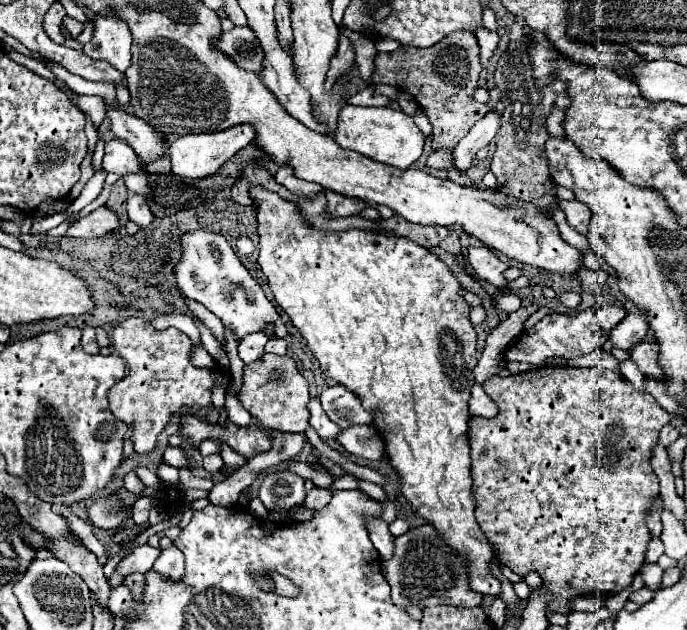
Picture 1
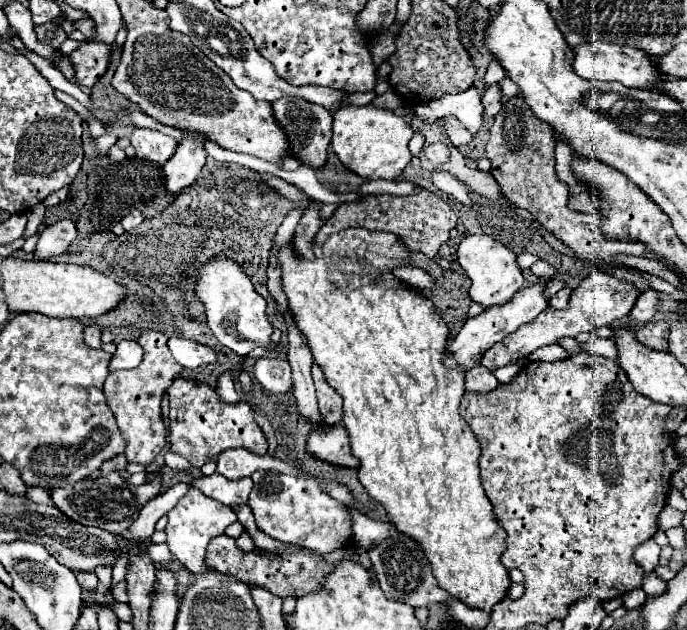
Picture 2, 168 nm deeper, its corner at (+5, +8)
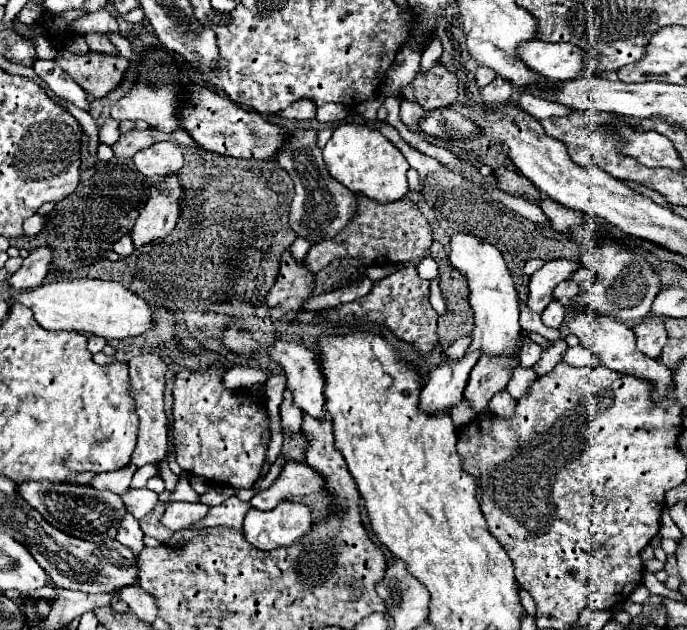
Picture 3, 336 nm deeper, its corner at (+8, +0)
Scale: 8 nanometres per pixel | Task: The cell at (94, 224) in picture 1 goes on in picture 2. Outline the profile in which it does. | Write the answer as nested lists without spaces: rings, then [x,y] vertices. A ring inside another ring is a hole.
[[[60,220],[48,226],[36,244],[36,258],[50,260],[62,254],[78,236],[78,226],[74,220]]]

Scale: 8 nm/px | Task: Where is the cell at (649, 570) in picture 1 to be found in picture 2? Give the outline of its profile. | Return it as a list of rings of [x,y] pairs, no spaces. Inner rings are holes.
[[[648,572],[644,574],[644,580],[642,580],[642,590],[648,594],[648,596],[654,596],[654,594],[662,594],[666,588],[666,582],[656,576],[656,572]]]

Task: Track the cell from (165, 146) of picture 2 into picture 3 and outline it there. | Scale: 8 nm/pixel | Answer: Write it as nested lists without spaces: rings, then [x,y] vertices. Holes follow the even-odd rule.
[[[171,140],[157,142],[151,148],[137,152],[133,162],[137,170],[149,178],[163,178],[167,174],[177,174],[185,164],[181,146]]]

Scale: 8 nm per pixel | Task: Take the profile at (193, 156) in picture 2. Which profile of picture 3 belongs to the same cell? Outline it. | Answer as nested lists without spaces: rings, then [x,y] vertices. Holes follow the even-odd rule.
[[[175,174],[165,176],[161,180],[163,190],[167,190],[167,194],[161,194],[157,188],[151,190],[151,198],[145,204],[145,208],[141,210],[133,230],[131,230],[131,240],[133,246],[139,248],[143,244],[155,242],[155,240],[163,240],[165,236],[169,236],[179,220],[179,196],[183,194],[183,188],[177,180]]]

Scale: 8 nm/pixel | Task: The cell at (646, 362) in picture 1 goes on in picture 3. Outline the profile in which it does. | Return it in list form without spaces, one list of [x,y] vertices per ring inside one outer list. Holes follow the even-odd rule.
[[[655,316],[633,326],[633,334],[637,338],[637,348],[649,358],[657,358],[667,342],[667,332],[665,332],[663,320],[655,318]]]

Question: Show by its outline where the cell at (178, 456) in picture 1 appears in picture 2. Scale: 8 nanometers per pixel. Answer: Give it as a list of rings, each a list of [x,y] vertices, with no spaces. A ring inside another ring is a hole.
[[[162,471],[150,474],[150,480],[142,486],[134,486],[124,482],[118,472],[102,474],[102,476],[86,476],[80,482],[72,486],[62,486],[50,490],[54,506],[58,506],[70,520],[82,524],[82,526],[96,526],[114,534],[124,534],[128,526],[136,520],[140,508],[160,494],[162,488]]]

